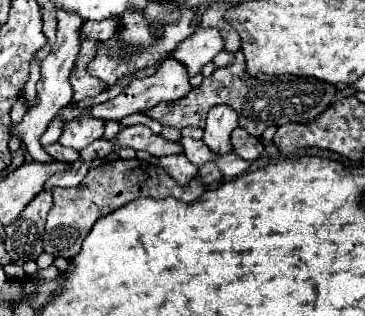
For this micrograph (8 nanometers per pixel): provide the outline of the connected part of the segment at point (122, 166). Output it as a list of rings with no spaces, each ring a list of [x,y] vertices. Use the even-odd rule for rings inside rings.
[[[140,159],[106,161],[100,167],[90,169],[88,175],[82,179],[82,183],[78,187],[70,187],[70,189],[56,187],[52,191],[54,207],[50,209],[48,219],[46,219],[44,251],[54,255],[54,257],[72,259],[80,251],[80,245],[86,239],[86,235],[90,233],[96,219],[112,213],[114,209],[120,209],[122,205],[130,203],[132,199],[138,199],[140,195],[142,197],[154,197],[154,199],[176,197],[178,201],[190,203],[190,201],[196,201],[204,191],[206,191],[206,187],[204,187],[204,183],[200,181],[198,175],[188,185],[178,185],[158,165],[150,163],[150,171],[148,171],[148,165]]]

